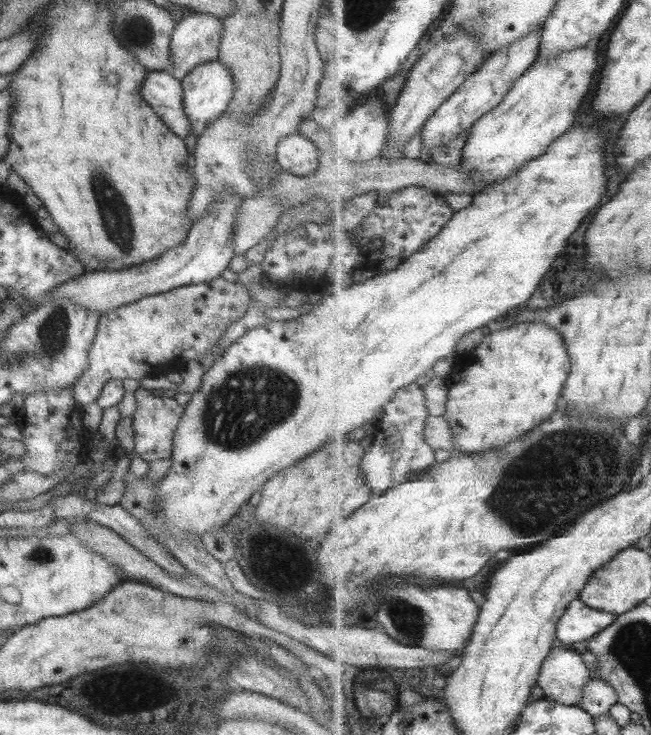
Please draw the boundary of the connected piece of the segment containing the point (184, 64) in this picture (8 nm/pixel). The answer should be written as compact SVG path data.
M210 13L181 17L170 36L171 76L181 82L199 64L219 60L222 29L220 17Z

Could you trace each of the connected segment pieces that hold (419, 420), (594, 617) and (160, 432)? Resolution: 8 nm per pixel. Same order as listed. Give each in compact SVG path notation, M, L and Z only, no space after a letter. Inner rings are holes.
M420 383L404 387L386 408L388 418L383 417L384 424L427 424L428 400L424 389Z
M582 598L576 599L560 619L558 641L565 644L588 642L611 627L617 618L617 614L592 608Z
M139 387L135 391L135 400L138 408L132 418L132 429L134 432L134 450L144 461L162 460L171 458L173 447L173 434L180 418L184 416L185 406L181 406L174 397L155 396L148 389Z

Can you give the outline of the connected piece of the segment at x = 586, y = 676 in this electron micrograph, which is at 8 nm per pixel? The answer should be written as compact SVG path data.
M558 644L553 648L549 659L545 662L539 686L546 692L548 700L570 706L579 706L585 698L587 686L597 677L597 674L586 664L586 660L580 652L574 649L564 649Z

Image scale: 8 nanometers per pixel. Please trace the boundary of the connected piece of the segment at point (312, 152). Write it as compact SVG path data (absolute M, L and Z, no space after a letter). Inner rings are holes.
M300 132L282 137L276 147L280 168L296 176L312 174L322 158L316 144Z

